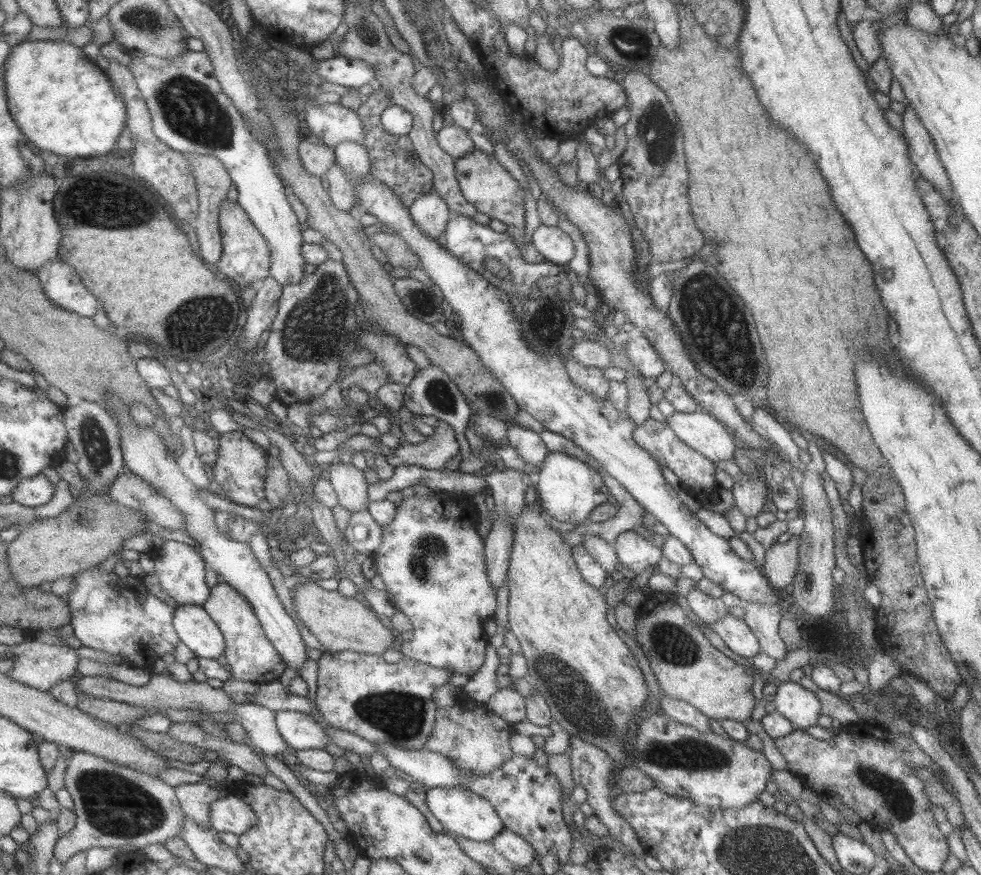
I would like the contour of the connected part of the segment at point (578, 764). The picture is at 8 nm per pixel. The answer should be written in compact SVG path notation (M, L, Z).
M571 735L569 737L569 744L564 754L569 756L569 764L571 768L571 778L574 784L578 784L587 793L585 803L587 803L593 809L593 816L596 816L601 824L607 828L608 836L611 837L615 842L619 842L623 846L625 852L629 852L636 858L642 858L646 853L644 848L639 844L639 839L634 834L634 830L630 828L629 823L626 822L622 816L619 816L611 808L611 798L608 794L612 788L609 785L609 778L611 778L611 770L613 770L613 760L606 754L601 748L593 746L579 737Z

